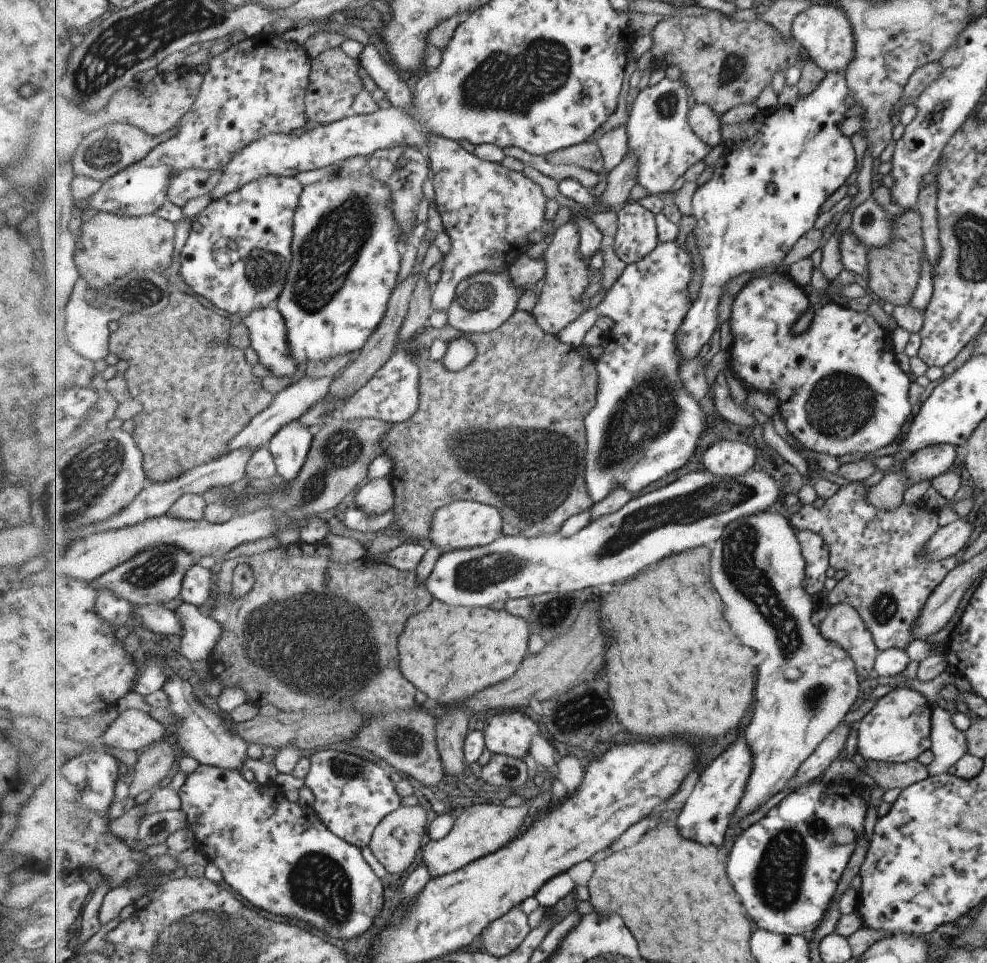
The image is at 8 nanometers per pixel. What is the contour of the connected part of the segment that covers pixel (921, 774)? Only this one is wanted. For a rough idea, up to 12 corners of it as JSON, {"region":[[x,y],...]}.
{"region":[[918,760],[871,761],[866,773],[884,790],[905,789],[929,776]]}

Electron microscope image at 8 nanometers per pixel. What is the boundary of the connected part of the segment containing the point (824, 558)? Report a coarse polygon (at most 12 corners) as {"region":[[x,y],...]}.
{"region":[[812,530],[799,533],[809,563],[810,594],[824,588],[828,543]]}

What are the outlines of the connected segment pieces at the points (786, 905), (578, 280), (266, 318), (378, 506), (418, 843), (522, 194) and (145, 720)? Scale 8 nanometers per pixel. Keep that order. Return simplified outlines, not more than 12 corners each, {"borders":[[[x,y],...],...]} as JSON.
{"borders":[[[804,785],[737,840],[728,871],[760,929],[822,922],[866,806]],[[568,221],[546,250],[533,313],[555,335],[591,308],[595,281],[580,226]],[[272,304],[243,316],[274,376],[292,379],[289,326]],[[392,479],[371,480],[354,504],[370,516],[388,514],[397,505]],[[404,806],[377,828],[371,850],[394,874],[416,864],[428,812]],[[430,136],[452,248],[434,285],[513,270],[550,198],[520,171]],[[130,709],[104,732],[112,748],[141,753],[164,741],[166,727]]]}

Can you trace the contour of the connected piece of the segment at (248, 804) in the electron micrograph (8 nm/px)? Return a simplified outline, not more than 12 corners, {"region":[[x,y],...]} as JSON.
{"region":[[201,764],[196,848],[262,910],[367,932],[387,885],[276,783]]}

